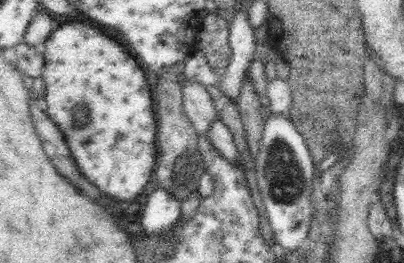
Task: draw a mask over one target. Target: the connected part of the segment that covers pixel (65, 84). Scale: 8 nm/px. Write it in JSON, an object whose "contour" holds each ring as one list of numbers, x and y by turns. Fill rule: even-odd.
{"contour":[[81,21,61,23,58,27,59,29,55,28,43,43,45,56,41,76,45,83,44,107,47,107,49,103,47,115,65,133,65,139,71,147,71,153,81,173,103,193,119,197,121,201,129,201,131,197,137,197,143,193,143,187,149,183,151,173,155,169,155,162,158,160,156,148,158,129,155,115,153,115,153,101,151,101,147,77,141,71,141,67,137,65,137,61,127,53,127,49,119,45,115,39,107,37,101,29,81,23],[83,127,93,129,93,133,97,129,99,139,97,141,93,139,91,143]]}

